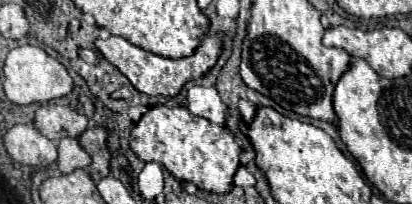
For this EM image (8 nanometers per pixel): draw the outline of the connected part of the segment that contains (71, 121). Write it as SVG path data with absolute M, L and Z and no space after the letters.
M42 105L34 115L34 127L52 141L78 137L88 125L88 119L64 105Z

